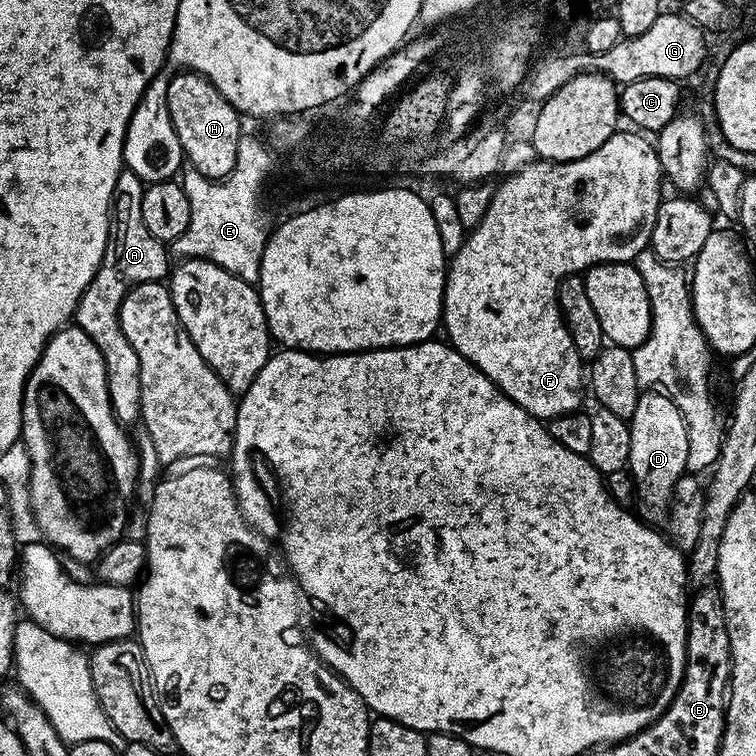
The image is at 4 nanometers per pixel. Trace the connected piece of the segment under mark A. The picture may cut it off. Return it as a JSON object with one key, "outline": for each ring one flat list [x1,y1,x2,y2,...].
{"outline":[[122,170,118,174,108,218,106,250,102,254,102,262,90,286,86,286,86,290,80,296,74,317,75,327,81,328,102,354,102,362,108,375,112,412,125,426,131,426,140,420,142,374,138,354,134,354,134,346,130,346,122,330,120,307,126,294,134,286,163,281,170,272,170,263,168,264,170,252,165,241,154,238,154,234,146,230,146,222,142,219,142,194,145,187,145,182,132,171]]}

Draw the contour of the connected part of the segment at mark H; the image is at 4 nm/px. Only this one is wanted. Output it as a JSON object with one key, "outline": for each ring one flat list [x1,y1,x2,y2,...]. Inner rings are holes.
{"outline":[[191,70,177,73,169,82,166,104,181,143,183,159,190,165,191,171,211,180,222,180,228,176,238,158,241,113,208,81,208,77]]}

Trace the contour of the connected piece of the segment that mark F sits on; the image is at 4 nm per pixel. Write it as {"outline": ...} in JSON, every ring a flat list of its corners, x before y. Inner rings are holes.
{"outline":[[617,130,612,137,598,150,586,154,586,158,567,160,557,164,550,160,537,159,536,164,528,164,525,168,517,170,513,176,508,176,496,188,484,217,476,224,476,229,469,231,464,237,464,244,456,252,451,253,450,263,446,268,446,279,444,281,444,310,442,313,442,332,445,332,447,343,458,350,469,360,475,368,486,378,496,383,501,392,506,393,522,410,526,410,538,420,550,421,562,414,570,414,581,407,580,399,584,392,580,387,585,387,586,372,582,367,582,361,578,350,574,350,572,336,568,333,568,327,564,325,564,318,560,314,560,303,556,295,560,293,560,283,567,276,583,274,595,264,623,264,635,261,638,253,649,247,654,230,654,218,658,214,658,206,662,199,660,193,660,180,662,184,662,169,660,167,660,154,655,143,652,144,647,135,636,130]]}

